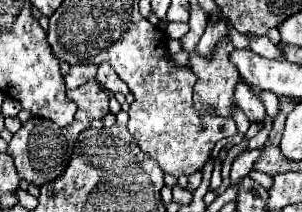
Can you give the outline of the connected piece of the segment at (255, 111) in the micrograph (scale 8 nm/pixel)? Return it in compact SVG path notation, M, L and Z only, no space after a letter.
M238 82L236 88L234 88L234 100L244 110L244 114L248 116L250 122L260 122L262 124L262 120L266 116L266 110L264 110L262 102L258 100L258 96L252 92L250 84Z

